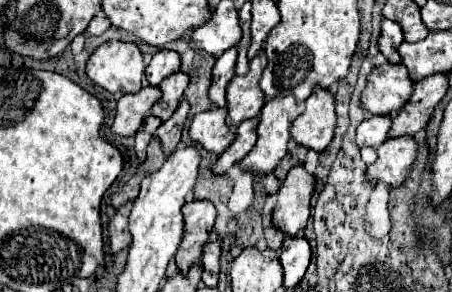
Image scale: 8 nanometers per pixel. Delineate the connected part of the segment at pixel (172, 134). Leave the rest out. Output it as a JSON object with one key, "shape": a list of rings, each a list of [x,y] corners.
{"shape":[[[181,100],[179,108],[173,112],[173,116],[169,120],[165,120],[159,128],[157,128],[157,136],[161,138],[163,142],[163,150],[165,154],[171,154],[179,140],[181,140],[181,132],[183,132],[183,126],[185,126],[185,120],[187,120],[187,114],[189,114],[189,102]]]}

